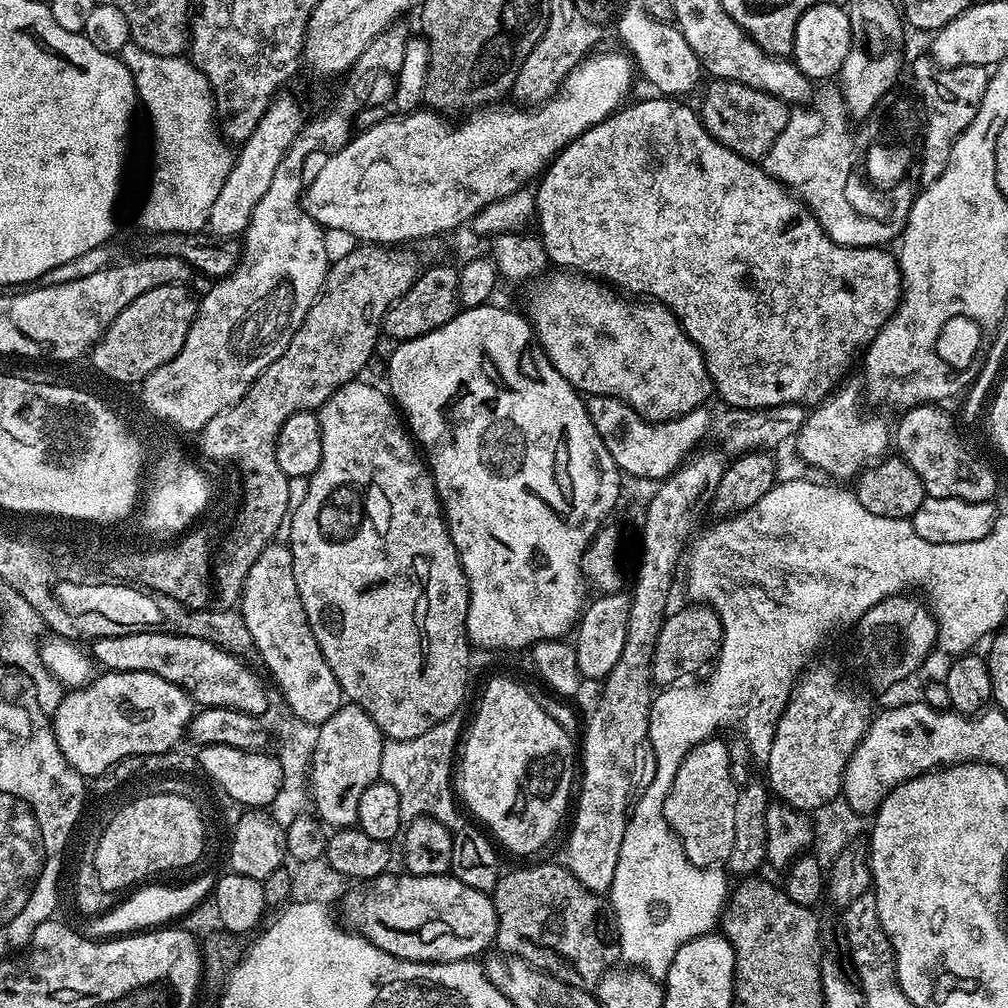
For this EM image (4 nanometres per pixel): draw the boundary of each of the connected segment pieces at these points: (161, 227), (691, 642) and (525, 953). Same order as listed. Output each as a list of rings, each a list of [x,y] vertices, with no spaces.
[[[135,46],[129,49],[122,59],[136,80],[139,103],[148,111],[156,135],[152,185],[140,212],[140,224],[148,234],[196,232],[207,225],[210,206],[214,206],[234,159],[233,149],[220,144],[222,133],[208,76],[180,56],[150,54]]]
[[[689,603],[689,608],[680,608],[665,619],[658,634],[658,646],[652,659],[652,679],[657,685],[672,684],[683,676],[699,670],[703,664],[711,665],[720,654],[724,627],[716,609],[703,603]]]
[[[563,863],[536,864],[533,868],[516,868],[513,872],[505,871],[501,875],[500,881],[497,882],[496,889],[490,895],[492,897],[492,905],[496,908],[496,939],[494,944],[501,953],[518,956],[527,964],[531,964],[533,968],[543,968],[545,972],[553,973],[569,982],[579,982],[584,986],[595,986],[600,983],[600,979],[603,978],[606,971],[606,963],[604,964],[604,940],[600,937],[601,897],[586,886],[582,886],[582,882],[578,882],[578,878],[574,878],[574,874],[568,867]]]

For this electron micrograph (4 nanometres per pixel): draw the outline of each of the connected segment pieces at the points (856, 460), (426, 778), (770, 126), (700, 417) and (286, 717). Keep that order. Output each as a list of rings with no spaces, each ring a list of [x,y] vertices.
[[[844,392],[841,396],[833,395],[823,401],[819,406],[813,407],[807,413],[805,422],[800,428],[800,432],[794,437],[794,445],[800,451],[800,456],[808,464],[813,464],[816,468],[821,468],[824,472],[829,472],[837,481],[844,482],[844,479],[855,477],[869,462],[883,457],[890,448],[890,428],[880,420],[867,420],[860,413],[860,408],[856,405],[856,396],[852,392]]]
[[[454,715],[448,720],[438,722],[438,726],[426,730],[426,734],[418,738],[388,740],[385,743],[380,779],[394,786],[394,790],[398,790],[401,821],[417,820],[419,816],[432,816],[438,822],[449,826],[457,823],[452,792],[454,796],[454,757],[457,755],[458,741],[462,736],[460,719],[459,715]]]
[[[713,79],[711,83],[704,96],[704,112],[702,108],[704,129],[732,152],[747,160],[759,161],[772,149],[778,134],[782,134],[788,121],[789,105],[768,92],[754,90],[733,80]]]
[[[589,396],[586,407],[590,422],[594,422],[594,430],[598,430],[606,450],[610,450],[610,458],[614,458],[621,473],[625,477],[637,476],[640,480],[655,482],[671,476],[685,463],[689,457],[688,451],[703,438],[707,430],[709,433],[714,422],[713,413],[708,413],[704,406],[663,422],[644,419],[629,404],[623,404],[613,396]]]
[[[272,686],[266,690],[267,708],[261,716],[261,724],[269,733],[278,738],[279,748],[276,750],[277,757],[283,770],[282,786],[275,795],[274,802],[268,810],[272,813],[275,821],[287,827],[294,822],[298,814],[304,812],[308,806],[308,774],[314,750],[318,744],[319,725],[306,722],[294,715],[287,701],[279,689]]]

